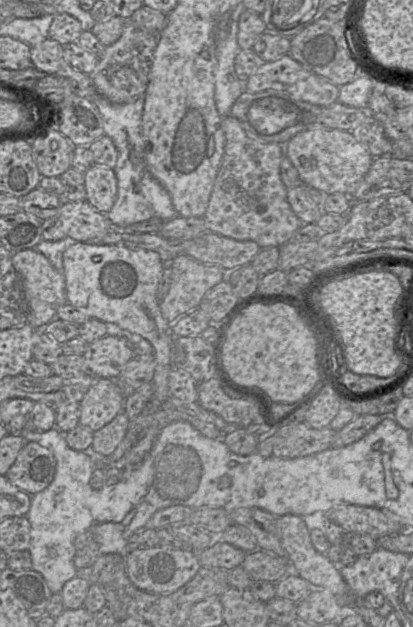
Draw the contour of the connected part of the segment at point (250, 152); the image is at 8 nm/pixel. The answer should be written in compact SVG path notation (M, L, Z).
M229 114L223 116L222 129L225 134L224 155L203 216L207 231L235 240L254 241L262 249L283 246L304 224L293 212L280 176L285 144L251 138L241 122Z

